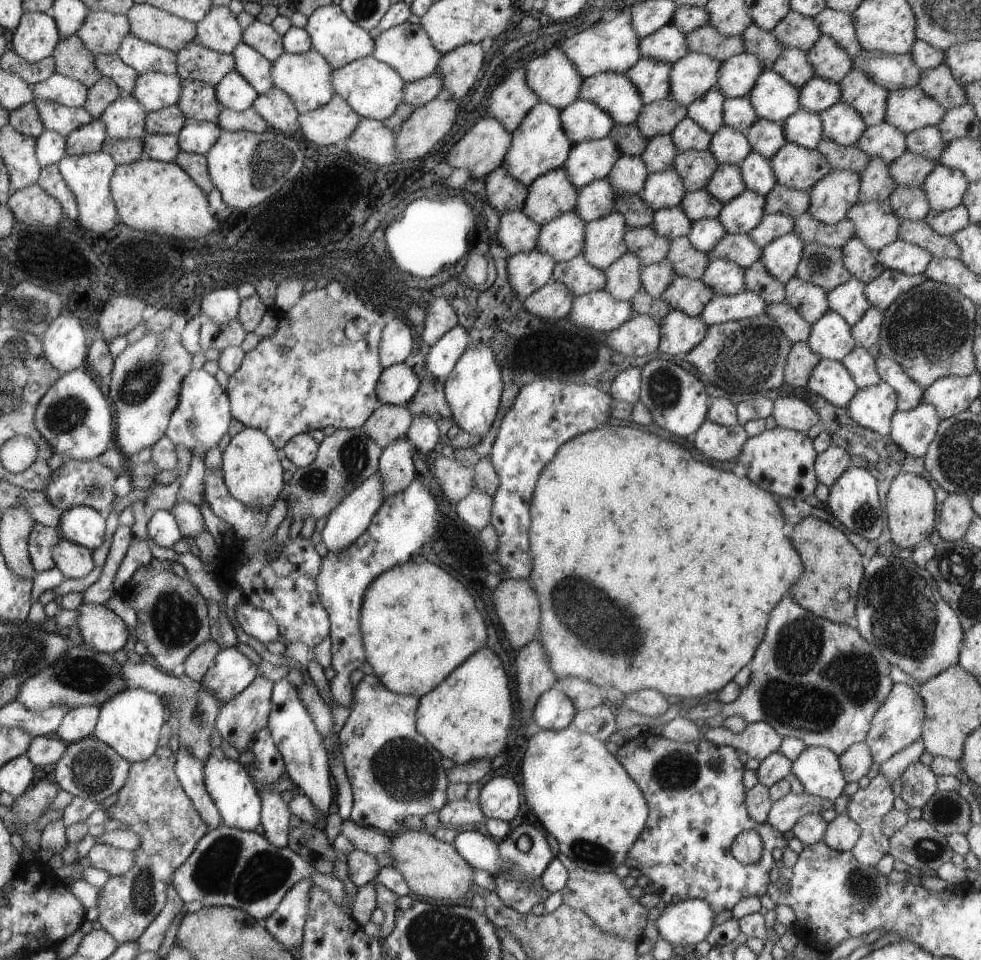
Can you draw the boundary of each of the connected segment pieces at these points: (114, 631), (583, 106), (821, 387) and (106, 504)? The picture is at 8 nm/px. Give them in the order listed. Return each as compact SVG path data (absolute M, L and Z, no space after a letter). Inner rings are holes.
M81 604L78 610L78 628L86 644L92 644L102 653L114 654L124 648L128 630L123 620L106 605Z
M581 98L560 112L560 123L574 146L586 140L604 139L615 126L608 113Z
M824 358L814 368L805 388L838 407L846 407L859 392L848 368L842 362Z
M98 458L93 460L68 459L54 471L46 490L41 491L52 502L52 506L58 510L70 510L72 506L90 506L90 508L106 515L114 510L116 495L113 486L119 474L120 470L112 470L104 466Z

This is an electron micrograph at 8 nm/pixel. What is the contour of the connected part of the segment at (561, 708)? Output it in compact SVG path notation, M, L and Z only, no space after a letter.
M553 687L538 698L531 718L543 730L560 731L571 727L577 712L570 696Z

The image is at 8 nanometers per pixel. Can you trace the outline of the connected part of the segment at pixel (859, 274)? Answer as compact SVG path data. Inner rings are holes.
M857 237L850 239L842 250L844 268L850 272L853 279L868 285L872 280L878 279L885 270L875 262L876 253L872 253L863 246L862 240Z

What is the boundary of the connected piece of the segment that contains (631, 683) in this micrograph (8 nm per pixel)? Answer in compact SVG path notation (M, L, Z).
M606 424L566 442L538 478L530 510L533 518L529 530L534 568L528 580L538 594L542 610L538 638L546 652L546 658L550 660L550 668L558 676L557 680L584 678L604 688L604 692L610 688L616 688L624 694L653 689L666 698L681 699L702 698L724 689L752 661L764 638L770 610L784 598L788 588L802 574L800 556L790 544L788 532L784 532L784 518L773 496L772 492L763 490L748 478L738 478L730 472L702 464L682 446L638 428L622 428L620 425L616 428Z

